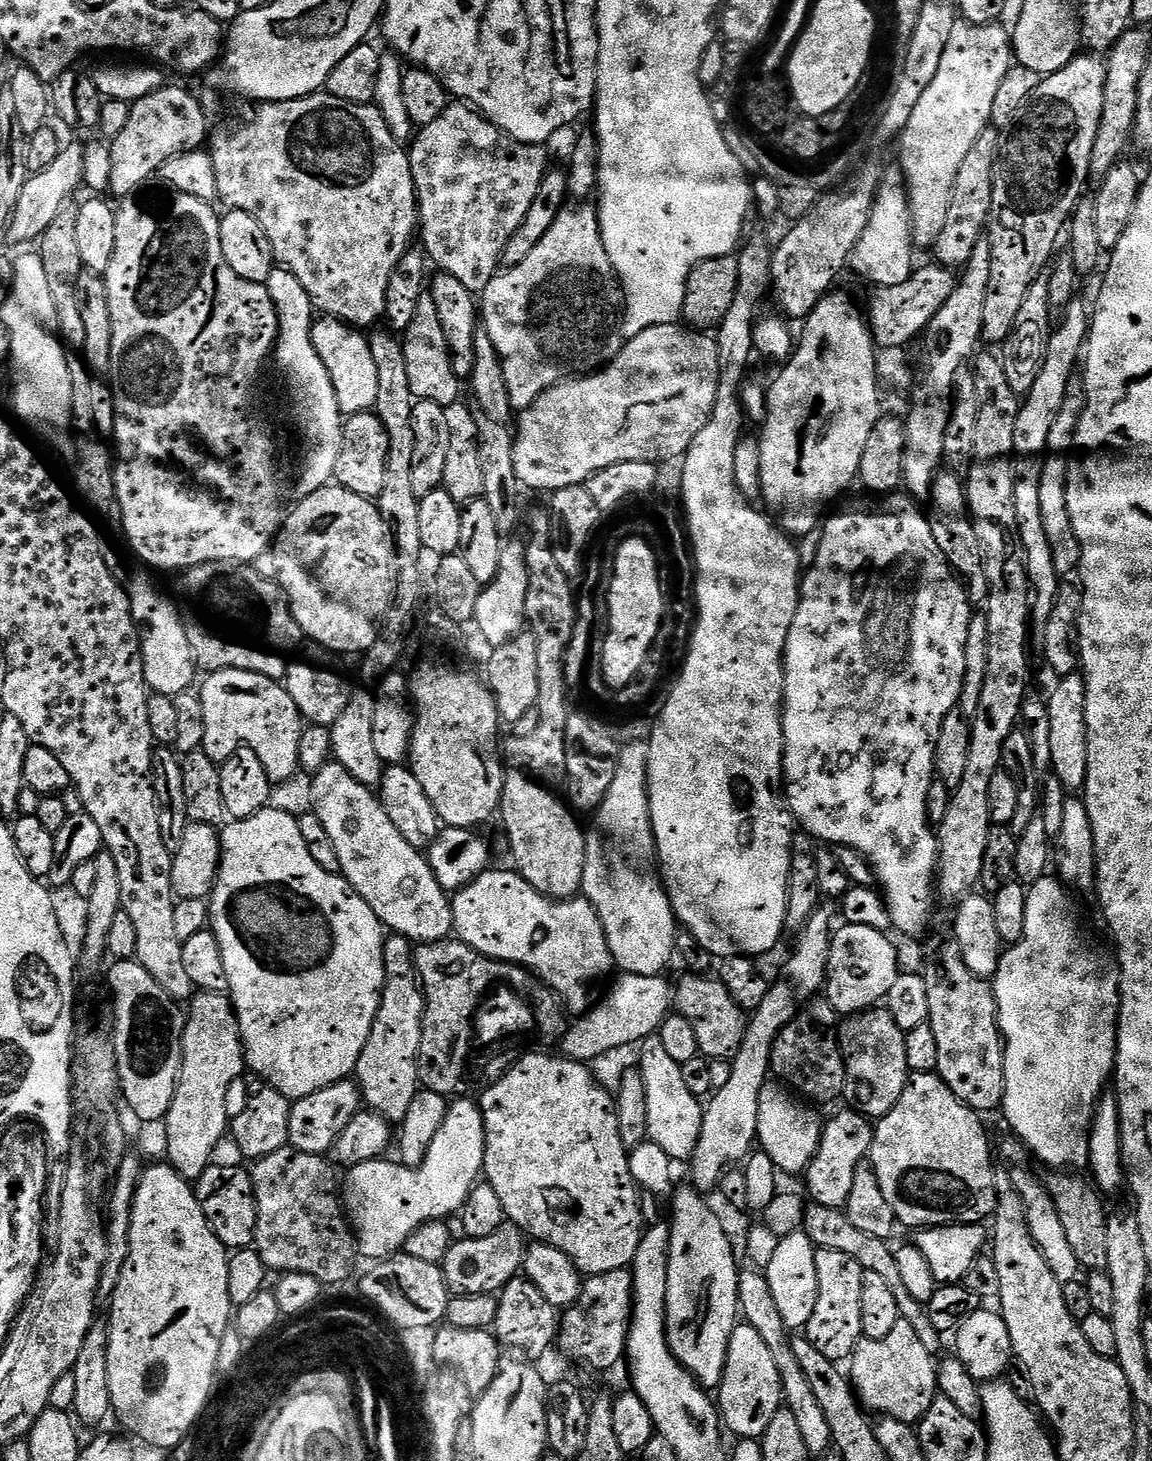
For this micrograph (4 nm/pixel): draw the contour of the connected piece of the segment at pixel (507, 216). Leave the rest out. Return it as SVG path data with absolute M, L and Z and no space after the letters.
M464 102L449 103L448 108L442 110L442 114L438 114L438 118L434 118L434 122L430 122L430 126L419 129L415 133L407 153L410 170L414 178L414 186L416 187L418 232L421 237L424 235L424 245L422 245L422 248L426 253L427 259L431 263L433 260L437 264L435 267L439 271L458 278L458 282L462 282L462 286L466 286L466 290L470 290L474 294L482 294L486 290L486 286L490 286L490 282L495 278L498 269L501 267L504 251L510 242L510 238L514 238L517 232L519 232L520 227L524 225L525 220L533 215L532 206L534 198L538 196L538 186L542 184L542 178L550 167L548 150L547 147L539 144L523 144L514 138L510 138L502 129L491 124L485 116L481 116L475 108Z

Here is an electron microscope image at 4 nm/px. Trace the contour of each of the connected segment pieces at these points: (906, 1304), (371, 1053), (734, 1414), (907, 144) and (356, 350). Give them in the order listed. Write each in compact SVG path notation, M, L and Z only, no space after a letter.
M815 1202L809 1203L805 1207L802 1230L812 1239L817 1248L842 1250L842 1254L850 1254L850 1258L857 1260L864 1267L865 1272L880 1275L890 1285L890 1291L894 1294L894 1299L898 1301L900 1319L910 1322L910 1326L914 1326L914 1334L918 1334L918 1339L922 1341L922 1346L926 1346L926 1350L930 1350L934 1354L939 1353L942 1333L934 1330L934 1322L930 1322L927 1307L917 1302L906 1291L906 1285L902 1283L902 1274L898 1270L895 1251L891 1247L888 1249L889 1245L885 1241L874 1238L870 1234L862 1234L862 1230L858 1230L854 1226L854 1222L850 1222L841 1209L827 1208Z
M389 935L384 941L384 989L380 995L378 1014L374 1018L370 1038L358 1058L354 1073L354 1080L359 1087L363 1103L385 1121L403 1122L406 1114L417 1103L416 1088L421 1087L421 1082L416 1059L420 1053L423 1017L424 997L420 991L420 982L416 979L414 945L404 936Z
M737 1326L730 1334L728 1343L728 1362L724 1369L724 1376L720 1379L718 1385L718 1411L721 1421L732 1432L737 1432L737 1437L745 1440L757 1439L765 1430L766 1426L774 1418L778 1410L778 1402L784 1400L784 1391L780 1385L780 1380L776 1376L776 1367L774 1366L774 1357L766 1350L766 1342L763 1338L758 1338L758 1330L747 1326Z
M1000 22L994 24L956 23L954 30L950 33L950 43L946 46L945 52L942 53L942 62L938 65L938 74L934 74L930 86L926 86L926 90L922 90L922 98L918 98L918 106L914 106L914 114L910 114L910 122L906 122L906 128L898 137L898 145L900 144L900 165L898 165L898 168L902 173L904 186L908 193L908 217L912 223L912 242L917 249L931 249L938 242L938 236L942 234L942 226L946 226L946 210L950 210L950 190L954 190L954 177L958 175L958 169L962 167L966 153L973 148L974 142L978 142L978 134L982 134L982 130L986 130L992 124L994 97L998 94L998 85L1002 82L1002 78L1006 78L1008 71L1014 67L1012 37L1009 29L1007 27L1004 29L1002 25L1003 23Z
M320 314L312 321L312 341L318 358L322 358L322 366L330 374L341 417L373 411L378 402L378 366L374 366L374 354L370 354L369 337L343 320Z

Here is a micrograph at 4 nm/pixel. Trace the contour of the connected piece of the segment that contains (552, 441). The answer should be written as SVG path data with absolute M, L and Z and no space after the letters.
M679 323L663 324L662 326L650 326L642 330L642 334L631 337L621 347L620 352L609 364L604 365L599 372L589 374L583 378L568 378L563 382L556 384L550 390L546 390L534 404L529 408L523 409L515 421L514 439L512 442L512 453L514 454L514 470L516 476L520 479L521 485L525 489L537 488L538 491L551 494L575 484L584 484L598 470L604 470L606 466L614 466L618 462L646 462L647 464L656 464L660 460L672 460L683 457L690 445L694 442L696 432L706 426L710 414L714 410L714 402L717 400L716 391L719 382L718 366L718 346L711 335L703 331L693 331L688 326L681 326Z

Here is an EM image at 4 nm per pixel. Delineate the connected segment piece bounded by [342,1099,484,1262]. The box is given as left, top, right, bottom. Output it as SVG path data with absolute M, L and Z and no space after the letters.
M457 1099L449 1107L446 1118L434 1134L434 1142L430 1142L430 1150L426 1158L416 1168L405 1168L399 1162L391 1164L388 1158L377 1158L370 1162L362 1162L358 1166L347 1169L342 1180L342 1203L350 1221L350 1227L356 1237L359 1255L368 1262L379 1262L397 1253L403 1253L404 1244L423 1224L444 1222L463 1209L472 1188L481 1179L484 1171L484 1114L479 1103Z

